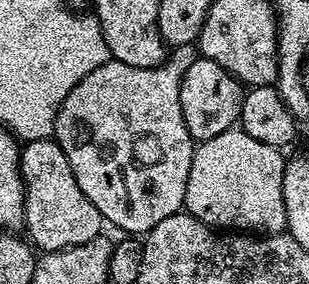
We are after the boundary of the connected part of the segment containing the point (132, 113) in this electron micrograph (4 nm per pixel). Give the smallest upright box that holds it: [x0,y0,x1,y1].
[53,44,198,234]

